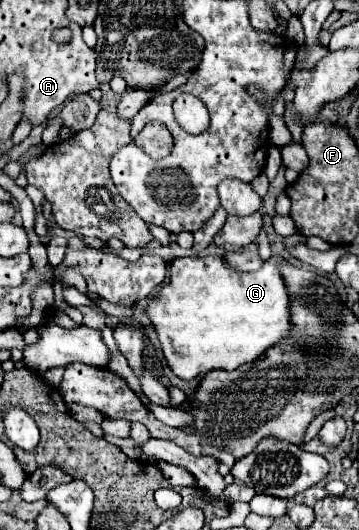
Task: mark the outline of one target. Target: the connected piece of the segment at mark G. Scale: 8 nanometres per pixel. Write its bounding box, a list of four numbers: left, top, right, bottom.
[147,255,293,379]

